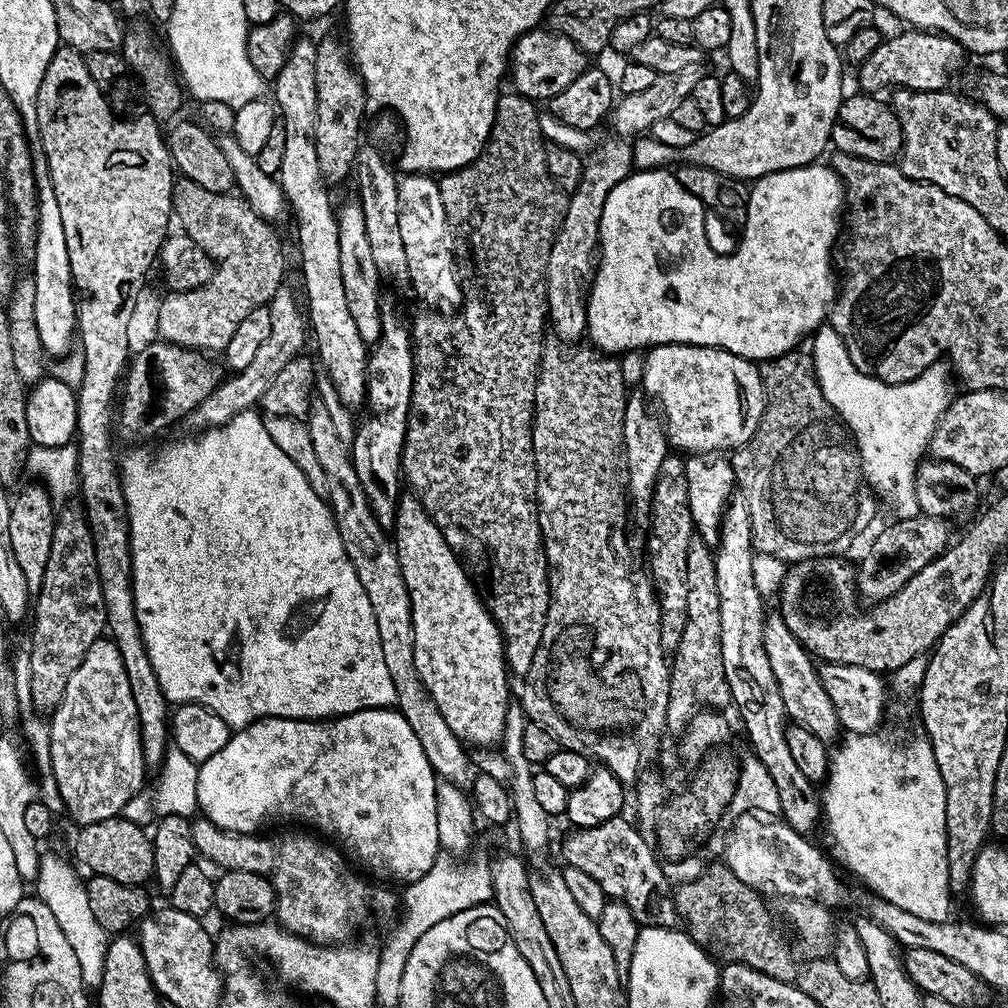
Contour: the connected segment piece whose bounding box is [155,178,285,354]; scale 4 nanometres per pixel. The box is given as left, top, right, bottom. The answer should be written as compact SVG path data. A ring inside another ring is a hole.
M180 178L172 185L172 210L175 219L180 219L179 227L202 250L214 265L210 282L198 286L194 290L185 292L168 292L160 300L156 308L155 335L167 344L177 344L183 348L192 348L195 352L205 354L220 354L228 347L234 330L241 325L242 318L252 310L267 305L272 296L285 283L284 280L284 252L280 249L280 240L272 233L273 225L262 219L244 201L239 194L227 192L211 192L202 190L198 182Z

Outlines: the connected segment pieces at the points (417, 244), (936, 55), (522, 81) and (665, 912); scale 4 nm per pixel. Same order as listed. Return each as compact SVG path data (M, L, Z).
M406 174L399 179L397 192L398 223L408 259L411 289L414 288L420 299L432 304L459 307L463 303L463 289L454 270L450 242L454 233L446 218L439 183L426 174Z
M904 30L897 36L881 39L878 50L858 66L859 91L864 94L880 94L883 88L895 90L909 88L915 92L943 92L949 87L952 75L964 64L966 53L957 40L938 32Z
M537 26L522 34L512 46L511 87L528 100L547 102L554 98L554 94L562 94L562 90L566 90L566 86L570 86L570 82L589 66L589 57L570 37L547 26Z
M619 815L593 828L577 827L572 830L564 840L563 863L569 868L586 870L586 874L602 886L605 897L624 901L626 906L630 906L630 914L634 914L637 924L676 928L678 917L674 888L668 885L668 876L660 865L661 857L654 851L650 840L648 845L647 838L639 832L641 829L624 819L623 815Z

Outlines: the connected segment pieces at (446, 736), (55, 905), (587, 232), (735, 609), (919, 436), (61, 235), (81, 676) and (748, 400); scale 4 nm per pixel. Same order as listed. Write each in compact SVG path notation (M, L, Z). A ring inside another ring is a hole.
M313 406L307 414L306 423L310 430L310 442L314 442L314 455L326 473L324 492L328 507L332 510L332 517L336 519L336 529L342 538L346 558L350 558L358 574L358 582L362 582L362 590L366 590L366 598L370 598L374 622L378 622L382 658L394 682L395 707L404 715L406 722L410 722L410 730L418 734L418 742L422 742L422 750L426 750L426 758L433 772L455 784L467 785L470 780L469 753L454 734L454 730L446 726L442 710L434 706L430 690L426 690L414 666L414 622L410 610L410 590L406 590L406 578L402 578L402 566L398 562L396 545L390 539L389 533L378 524L373 511L367 505L362 485L358 482L349 456L349 449L335 433L330 413L323 406Z
M45 851L41 855L38 874L34 881L35 895L50 908L50 912L58 921L58 926L62 927L67 941L73 947L79 969L82 970L85 989L98 990L101 986L102 970L105 969L110 934L94 917L90 907L88 888L83 877L80 878L79 871L70 862L69 864L58 855Z
M624 138L599 141L598 147L584 165L584 173L578 186L568 196L566 214L550 246L550 258L546 262L546 313L550 332L564 344L576 346L585 339L588 330L586 306L590 281L596 271L600 250L600 223L602 206L610 198L610 190L618 186L633 171L632 144Z
M733 495L728 501L720 523L720 543L715 547L714 555L722 614L722 666L732 695L731 703L736 704L740 720L748 731L748 740L752 743L751 755L759 758L762 766L766 766L774 782L780 799L779 815L794 831L812 834L816 823L822 820L822 800L817 785L808 780L802 770L798 770L786 746L786 713L782 694L778 690L778 678L774 678L774 670L770 667L770 658L766 658L766 646L762 642L766 609L760 597L760 588L756 585L756 568L752 565L754 549L750 510L743 495Z
M821 326L816 329L811 337L810 351L812 353L812 365L818 378L818 386L823 392L827 392L828 399L836 403L837 408L851 420L856 434L859 436L858 450L861 452L861 465L864 468L864 478L872 491L877 494L885 492L896 499L897 513L912 514L917 511L916 495L914 494L914 478L916 466L925 455L928 440L934 434L936 424L947 410L950 403L948 396L948 376L950 380L950 368L947 363L937 362L931 364L918 378L901 384L887 384L877 376L867 376L854 362L850 360L850 354L838 334L831 326Z
M33 143L30 169L37 186L37 226L36 248L30 252L32 269L30 275L35 285L34 322L45 353L52 358L63 358L73 351L74 337L77 335L77 297L74 295L72 271L70 270L70 250L66 250L66 229L62 227L62 214L58 211L58 197L54 194L52 179L48 173L48 163L44 147Z
M101 638L86 650L82 658L82 666L70 674L70 682L66 682L66 694L62 694L62 702L51 713L50 754L52 755L52 775L56 778L58 800L68 807L68 812L77 820L77 825L102 822L111 816L121 815L133 796L141 791L144 784L144 759L140 745L140 723L136 713L134 694L130 692L130 678L126 676L126 666L122 664L122 654L118 654L118 646L110 638ZM80 736L108 736L108 740L96 740L93 744L80 744Z
M657 344L645 355L644 360L642 388L653 401L660 400L659 407L673 449L681 448L684 454L692 454L697 450L723 453L728 450L724 448L743 449L748 439L756 433L764 413L764 390L760 381L761 369L753 361L743 360L721 348L699 348L693 344Z

